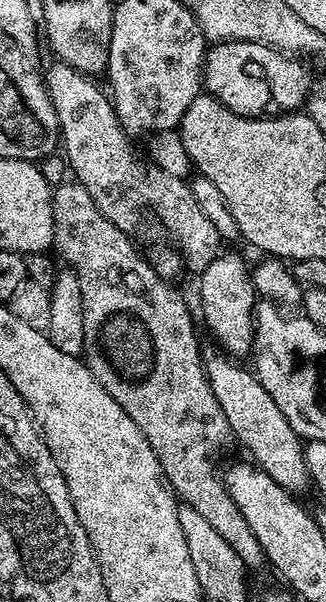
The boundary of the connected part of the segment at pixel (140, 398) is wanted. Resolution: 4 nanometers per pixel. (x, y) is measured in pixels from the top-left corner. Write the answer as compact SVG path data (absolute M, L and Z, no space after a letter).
M77 181L69 182L53 188L51 207L54 218L54 242L52 247L54 251L58 250L62 254L62 259L66 262L63 264L78 276L86 339L84 352L86 366L89 367L92 377L96 377L96 381L100 381L100 385L104 385L104 389L108 389L108 393L112 393L116 405L120 405L120 409L124 409L124 413L128 413L128 417L132 417L132 421L136 421L136 429L140 429L140 433L144 433L148 445L152 445L152 453L156 453L156 461L160 461L160 469L169 481L175 496L182 500L185 506L196 509L196 513L202 514L218 530L220 537L224 537L224 541L228 541L228 545L232 545L232 549L236 549L236 557L240 557L240 561L245 563L247 568L254 569L254 567L263 566L266 563L266 554L262 551L260 541L256 541L256 533L252 533L252 529L248 529L248 521L244 521L244 513L240 513L240 509L236 509L236 501L232 501L232 497L228 493L223 476L220 474L220 467L218 471L218 458L221 457L222 450L232 443L232 436L228 417L224 417L224 409L220 409L220 401L216 401L216 393L212 393L210 388L203 352L198 352L198 335L194 332L194 319L190 316L189 305L182 300L181 293L174 288L174 285L160 278L155 273L154 266L143 256L142 259L138 256L137 249L130 244L131 236L127 232L121 231L116 225L112 225L112 221L108 221L108 217L104 217L104 213L100 213L100 209L96 209L96 201L92 201L92 197L88 197L88 189L84 189L84 185Z

